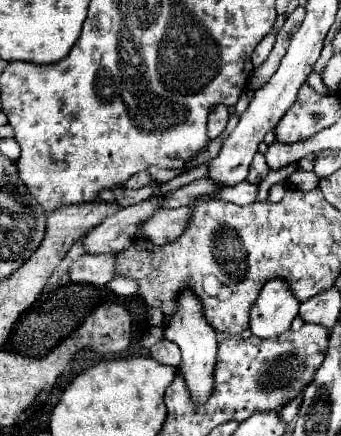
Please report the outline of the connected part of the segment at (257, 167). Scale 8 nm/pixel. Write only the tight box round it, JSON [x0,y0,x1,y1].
[248,153,270,185]

